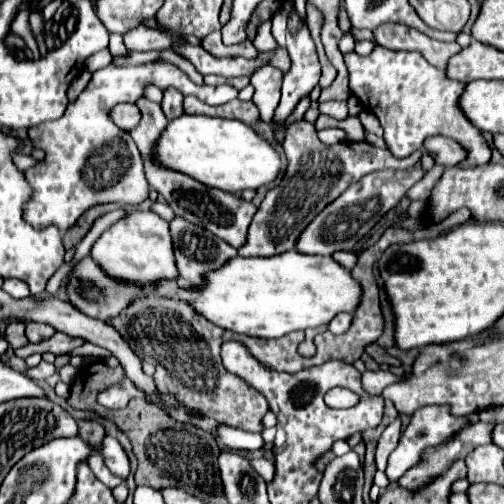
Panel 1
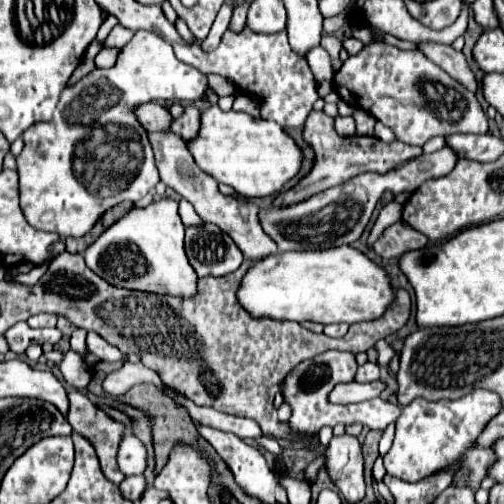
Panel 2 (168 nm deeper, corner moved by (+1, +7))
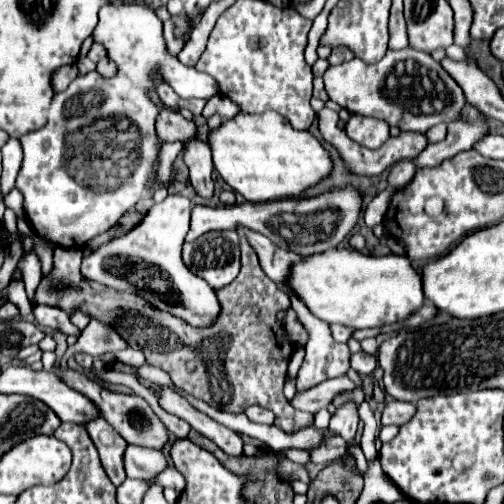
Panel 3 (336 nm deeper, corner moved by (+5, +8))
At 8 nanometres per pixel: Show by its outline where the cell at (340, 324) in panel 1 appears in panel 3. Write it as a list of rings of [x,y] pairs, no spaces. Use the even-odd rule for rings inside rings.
[[[332,324],[330,326],[332,328],[332,336],[338,340],[338,342],[348,342],[350,338],[352,338],[352,328],[348,328],[348,326],[342,326],[342,324]]]

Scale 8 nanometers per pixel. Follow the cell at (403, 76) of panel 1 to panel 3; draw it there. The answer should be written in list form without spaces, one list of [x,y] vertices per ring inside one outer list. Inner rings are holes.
[[[410,46],[404,50],[388,50],[376,64],[364,64],[354,58],[350,62],[330,66],[324,72],[324,84],[330,100],[338,102],[348,112],[374,116],[390,126],[414,132],[428,132],[440,122],[450,124],[460,116],[460,108],[466,100],[456,80],[430,54]]]

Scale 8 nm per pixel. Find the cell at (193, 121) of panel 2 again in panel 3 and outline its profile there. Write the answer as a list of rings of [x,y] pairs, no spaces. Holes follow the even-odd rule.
[[[186,140],[184,142],[184,164],[188,166],[192,186],[196,194],[204,200],[212,200],[214,196],[214,180],[212,180],[212,152],[210,146],[202,140]]]

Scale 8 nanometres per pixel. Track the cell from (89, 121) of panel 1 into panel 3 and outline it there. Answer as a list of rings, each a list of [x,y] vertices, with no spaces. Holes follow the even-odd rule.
[[[104,6],[100,10],[100,22],[92,32],[94,42],[102,44],[108,52],[108,58],[118,66],[114,78],[102,78],[98,72],[78,76],[64,92],[54,94],[50,104],[50,120],[40,130],[28,132],[20,138],[24,148],[24,160],[16,178],[16,188],[24,194],[24,212],[26,220],[32,224],[34,232],[62,248],[80,248],[86,246],[94,236],[108,232],[118,224],[118,220],[136,206],[144,194],[144,180],[152,170],[152,160],[156,160],[156,114],[158,108],[146,96],[152,90],[152,72],[162,72],[164,80],[176,90],[180,98],[212,98],[218,94],[216,80],[196,68],[188,68],[178,62],[176,56],[168,56],[162,38],[162,22],[148,6],[122,6],[112,8]],[[98,122],[108,134],[108,148],[98,148],[96,140],[86,138],[68,138],[68,132],[82,130]]]

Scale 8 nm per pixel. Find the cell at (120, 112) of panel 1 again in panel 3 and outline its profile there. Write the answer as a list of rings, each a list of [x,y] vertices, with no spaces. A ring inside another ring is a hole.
[[[164,108],[156,118],[156,132],[162,142],[174,142],[174,140],[184,142],[196,136],[196,124],[192,120],[182,118],[180,112]]]

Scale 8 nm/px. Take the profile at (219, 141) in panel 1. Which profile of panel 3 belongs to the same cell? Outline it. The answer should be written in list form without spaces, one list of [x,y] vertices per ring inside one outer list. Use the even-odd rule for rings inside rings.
[[[236,114],[218,130],[210,132],[214,168],[224,182],[250,202],[268,202],[300,196],[304,190],[322,182],[334,168],[330,152],[310,132],[296,130],[276,114]]]

